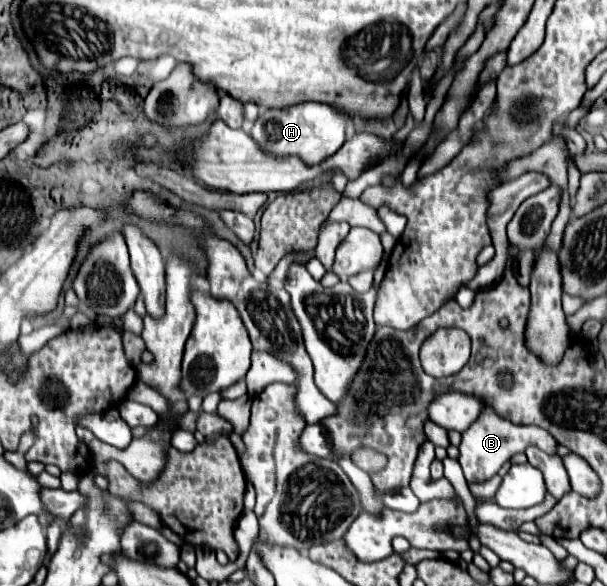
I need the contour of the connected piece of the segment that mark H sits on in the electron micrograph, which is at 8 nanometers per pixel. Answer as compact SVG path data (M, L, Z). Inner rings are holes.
M305 102L297 104L291 110L265 110L257 122L253 124L249 136L257 140L259 148L275 156L301 156L305 164L313 166L323 162L325 158L333 156L347 138L347 124L351 122L349 116L343 116L335 108L319 102Z

